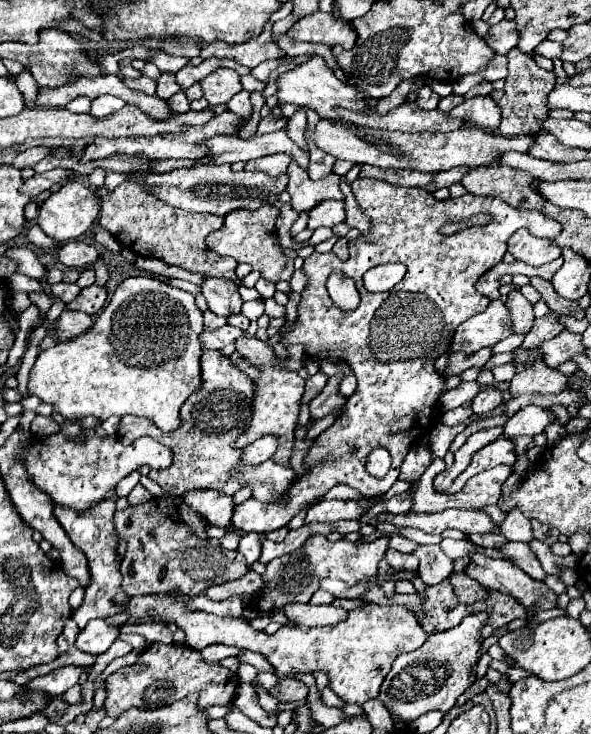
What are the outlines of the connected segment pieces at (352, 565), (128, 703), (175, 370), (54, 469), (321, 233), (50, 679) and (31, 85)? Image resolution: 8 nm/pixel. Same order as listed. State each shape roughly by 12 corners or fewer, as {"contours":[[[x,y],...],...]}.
{"contours":[[[328,541],[270,561],[270,581],[250,599],[266,615],[286,603],[308,603],[318,579],[346,585],[368,579],[390,543]],[[152,643],[106,679],[104,709],[196,695],[230,705],[240,679],[188,645]],[[154,277],[38,355],[28,395],[66,419],[164,433],[200,387],[202,311]],[[82,429],[20,461],[56,505],[88,511],[138,467],[166,469],[152,437],[124,447]],[[320,227],[314,230],[309,245],[315,246],[334,236],[332,229]],[[60,667],[24,687],[62,697],[92,667]],[[28,71],[16,75],[16,85],[26,99],[34,99],[38,83]]]}

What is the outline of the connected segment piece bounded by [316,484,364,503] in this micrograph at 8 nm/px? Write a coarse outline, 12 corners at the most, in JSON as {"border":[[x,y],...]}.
{"border":[[348,485],[334,486],[324,497],[323,500],[343,499],[362,500],[364,496]]}

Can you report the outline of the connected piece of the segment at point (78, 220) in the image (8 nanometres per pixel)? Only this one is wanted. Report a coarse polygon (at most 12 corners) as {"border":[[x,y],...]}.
{"border":[[68,181],[38,205],[36,223],[64,243],[90,229],[96,191]]}

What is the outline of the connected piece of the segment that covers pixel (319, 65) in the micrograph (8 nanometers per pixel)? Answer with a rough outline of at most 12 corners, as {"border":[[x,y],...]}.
{"border":[[320,55],[276,79],[280,103],[334,119],[334,107],[368,109]]}

